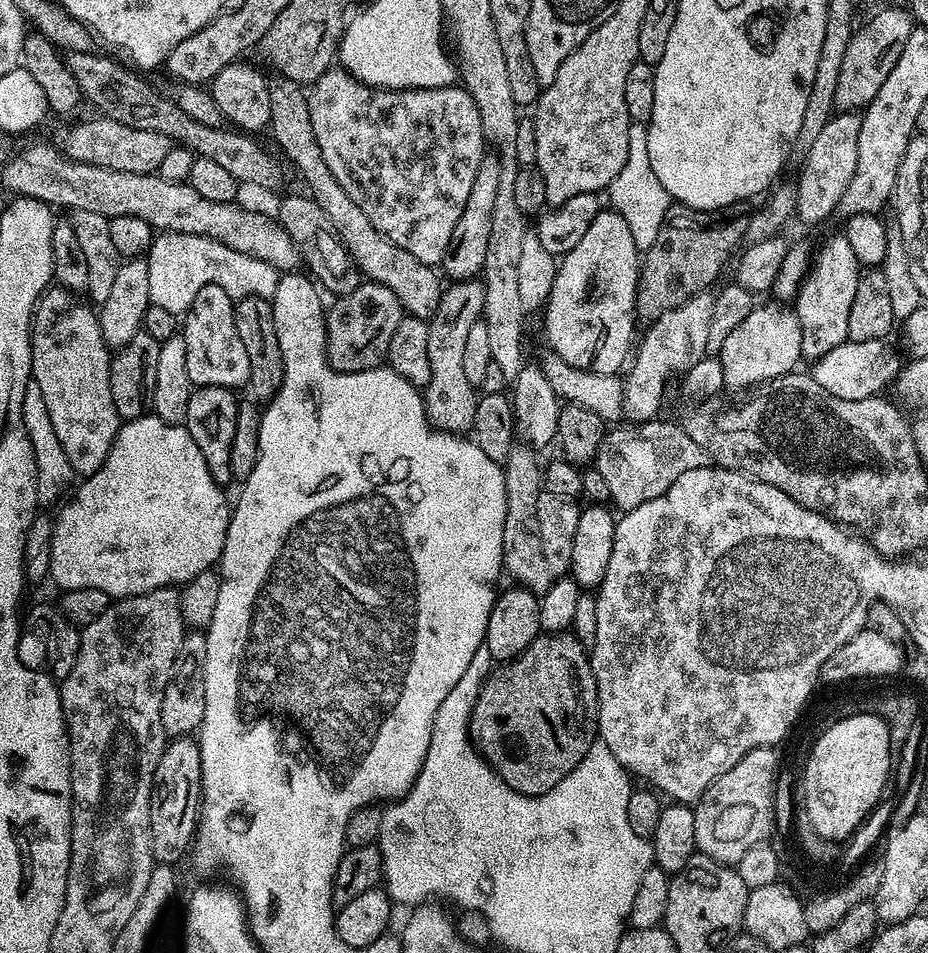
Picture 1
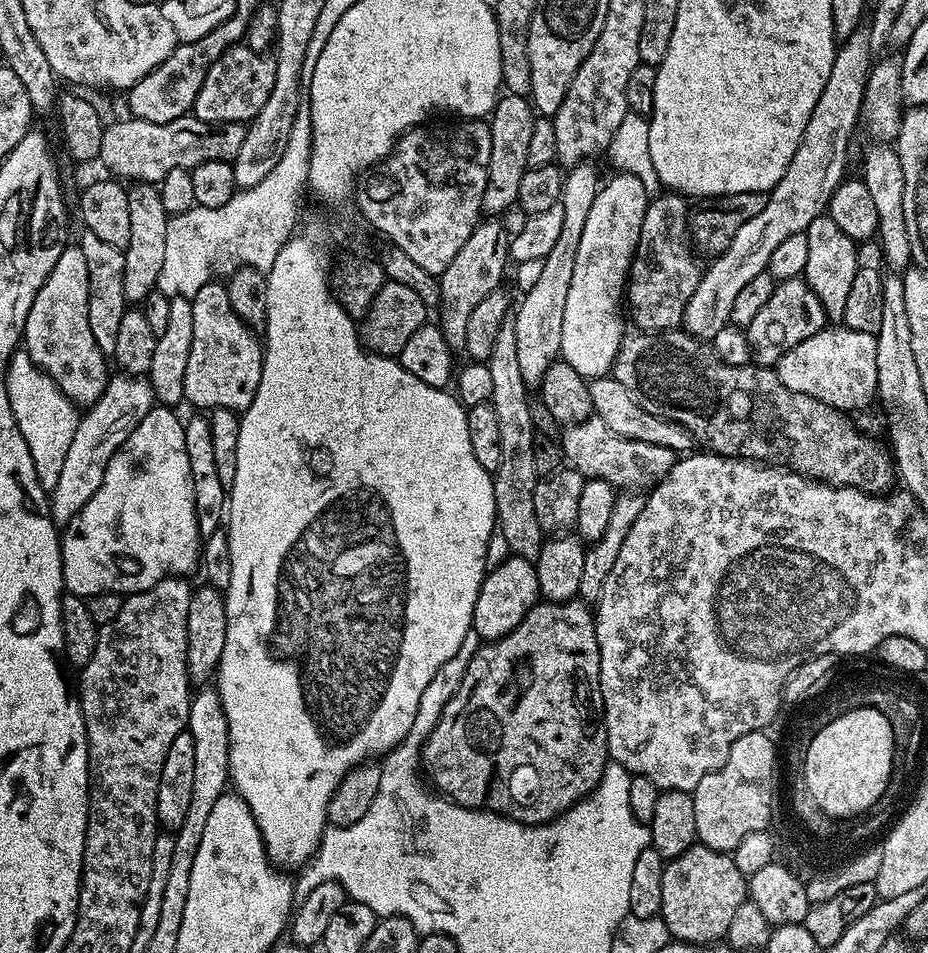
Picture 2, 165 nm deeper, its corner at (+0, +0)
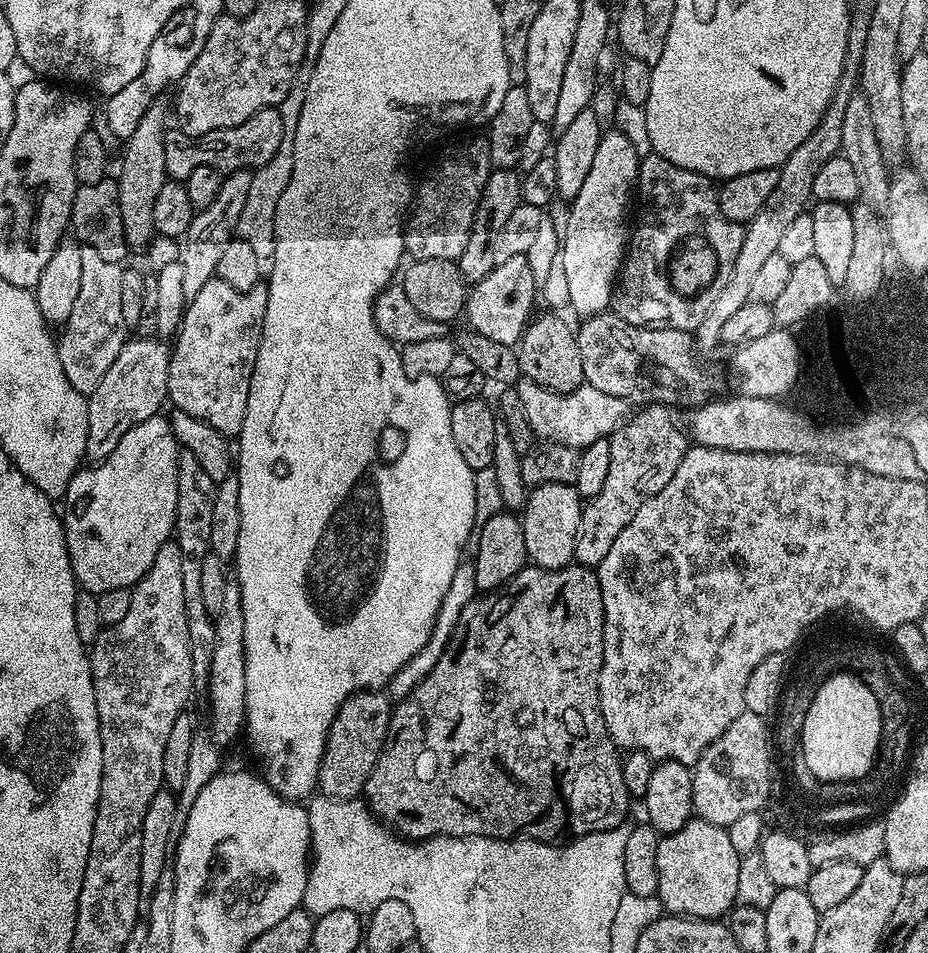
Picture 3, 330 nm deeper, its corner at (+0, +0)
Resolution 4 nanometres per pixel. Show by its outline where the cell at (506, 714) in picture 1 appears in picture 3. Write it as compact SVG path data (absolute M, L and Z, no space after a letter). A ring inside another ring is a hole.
M575 562L558 570L526 566L495 594L477 595L462 610L442 658L438 658L426 678L422 678L422 682L412 687L412 691L393 707L384 748L362 793L372 815L401 837L413 842L426 840L430 836L492 836L496 840L521 836L541 842L556 842L564 837L579 838L591 832L609 832L612 828L621 827L628 816L630 795L623 781L621 753L606 730L598 702L598 678L602 670L603 653L602 590L600 579L593 569Z

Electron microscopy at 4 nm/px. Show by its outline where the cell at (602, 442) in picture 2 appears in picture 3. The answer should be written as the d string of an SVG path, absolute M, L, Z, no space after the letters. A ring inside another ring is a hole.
M521 379L515 385L518 398L522 398L522 410L530 422L534 435L544 442L565 444L583 450L594 442L611 437L626 419L626 402L614 394L594 390L594 386L583 383L573 392L555 392Z

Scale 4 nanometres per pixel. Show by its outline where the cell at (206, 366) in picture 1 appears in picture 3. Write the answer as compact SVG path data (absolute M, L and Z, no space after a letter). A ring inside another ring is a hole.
M210 279L202 286L193 300L187 301L180 327L176 329L169 358L169 382L167 399L173 409L194 414L202 422L214 426L223 436L239 437L242 422L246 418L246 402L250 394L250 378L254 374L254 362L258 358L258 346L262 338L262 326L268 301L268 285L255 284L248 292L239 292L230 282Z

